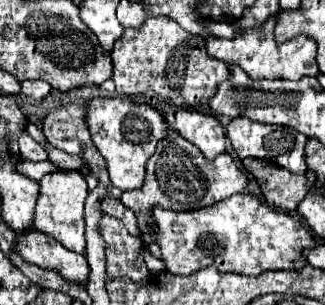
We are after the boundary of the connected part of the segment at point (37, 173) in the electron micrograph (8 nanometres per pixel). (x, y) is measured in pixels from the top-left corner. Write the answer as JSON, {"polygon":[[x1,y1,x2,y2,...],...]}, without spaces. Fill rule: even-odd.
{"polygon":[[19,159,19,161,17,161,17,171,23,173,23,175,27,175,27,177,33,179,33,181,39,181,45,173,49,173,49,171,57,171,57,167,49,165,47,161,31,163,31,161,27,161,27,159]]}

